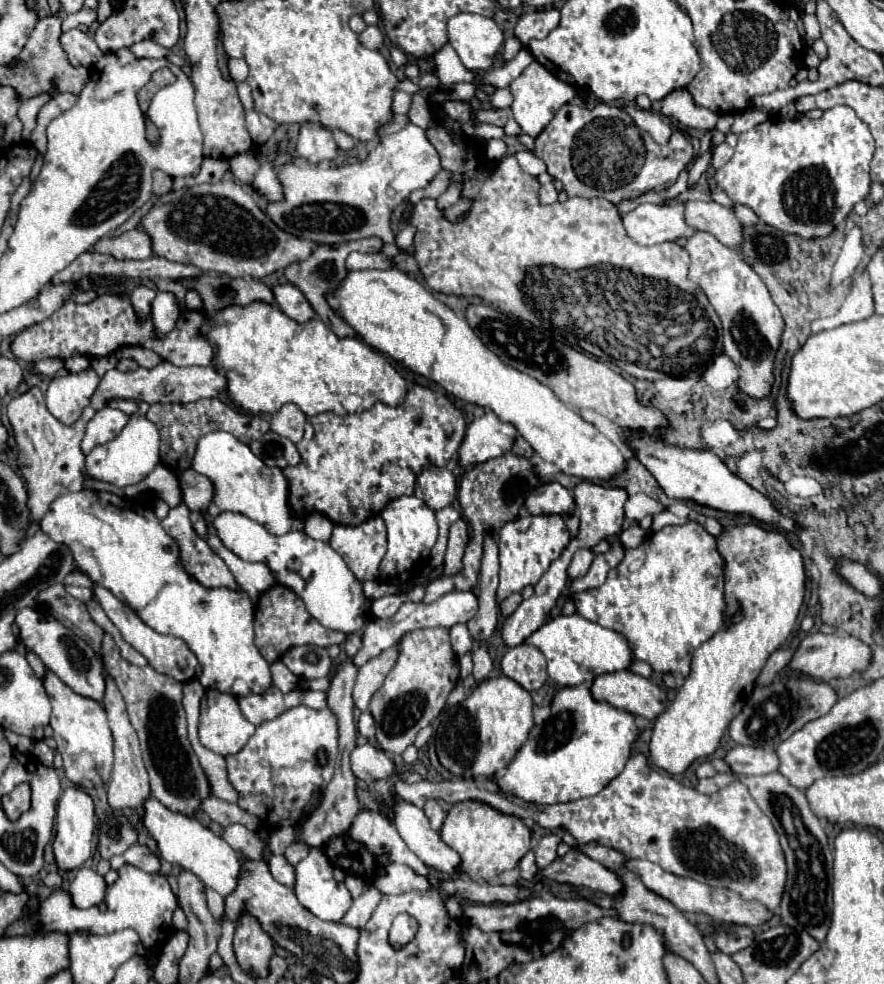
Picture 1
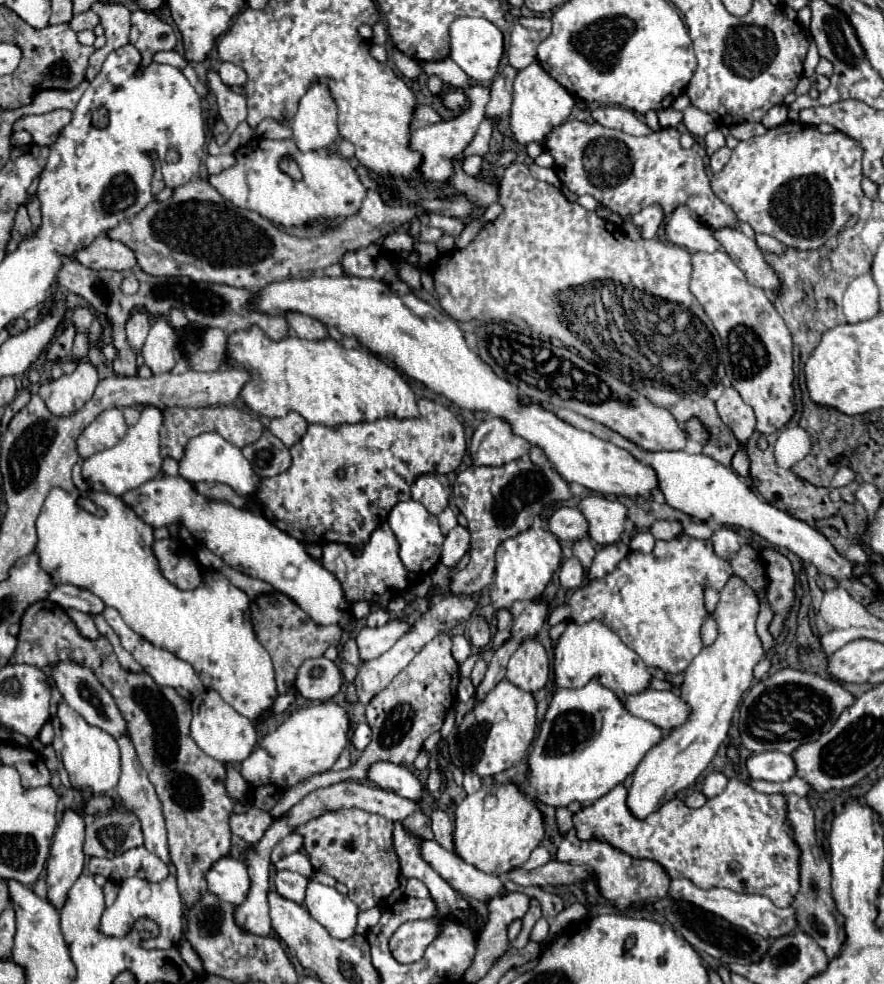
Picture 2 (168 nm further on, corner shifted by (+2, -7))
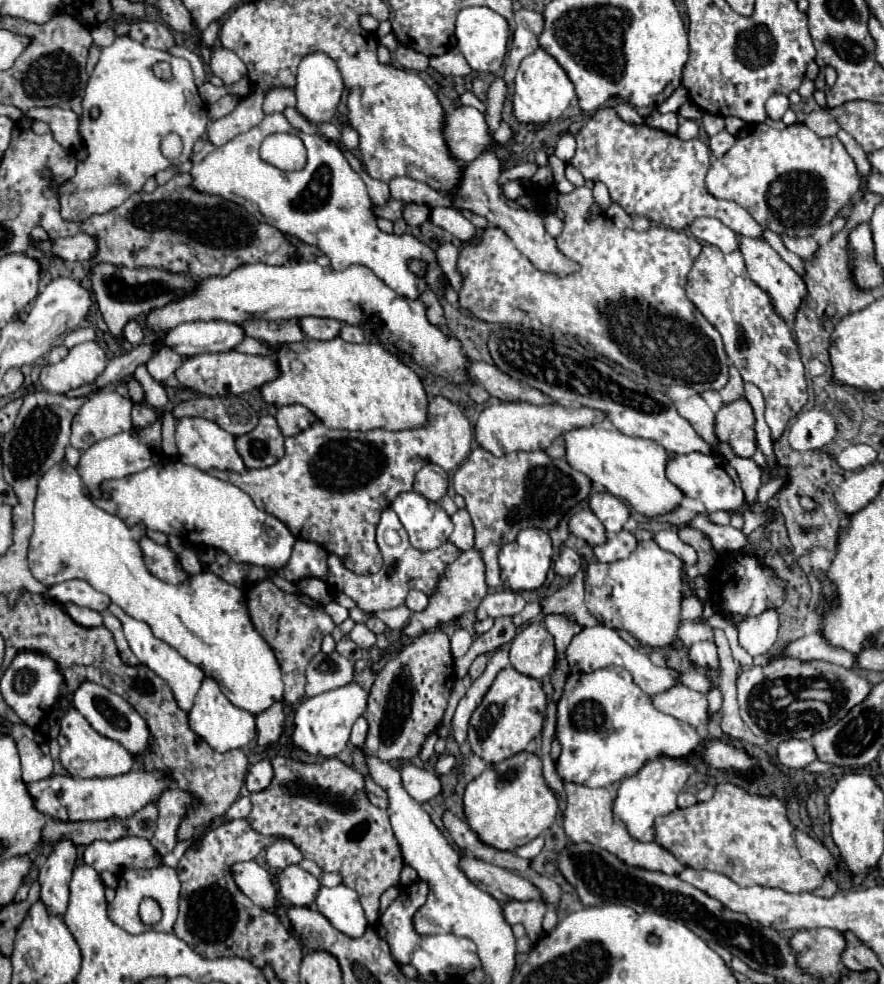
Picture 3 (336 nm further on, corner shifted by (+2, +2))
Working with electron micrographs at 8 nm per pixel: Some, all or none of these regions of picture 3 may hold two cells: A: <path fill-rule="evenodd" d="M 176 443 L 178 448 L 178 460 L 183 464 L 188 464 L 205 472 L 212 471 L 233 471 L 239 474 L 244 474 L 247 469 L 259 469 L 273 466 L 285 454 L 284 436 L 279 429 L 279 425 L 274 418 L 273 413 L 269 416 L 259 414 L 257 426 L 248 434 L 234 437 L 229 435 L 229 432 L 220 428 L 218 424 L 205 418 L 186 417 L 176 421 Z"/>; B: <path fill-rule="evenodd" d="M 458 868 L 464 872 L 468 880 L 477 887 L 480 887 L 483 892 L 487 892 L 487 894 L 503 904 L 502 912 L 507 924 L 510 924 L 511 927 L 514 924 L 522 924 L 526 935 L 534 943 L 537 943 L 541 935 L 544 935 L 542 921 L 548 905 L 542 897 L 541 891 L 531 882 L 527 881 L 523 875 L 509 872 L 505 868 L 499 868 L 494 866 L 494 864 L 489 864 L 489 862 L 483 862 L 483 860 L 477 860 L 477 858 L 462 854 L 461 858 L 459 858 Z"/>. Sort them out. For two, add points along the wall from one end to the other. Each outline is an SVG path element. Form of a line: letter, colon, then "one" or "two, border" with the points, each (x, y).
A: two, border (235, 437), (236, 451), (248, 468)
B: two, border (543, 900), (536, 898), (511, 899), (503, 904)

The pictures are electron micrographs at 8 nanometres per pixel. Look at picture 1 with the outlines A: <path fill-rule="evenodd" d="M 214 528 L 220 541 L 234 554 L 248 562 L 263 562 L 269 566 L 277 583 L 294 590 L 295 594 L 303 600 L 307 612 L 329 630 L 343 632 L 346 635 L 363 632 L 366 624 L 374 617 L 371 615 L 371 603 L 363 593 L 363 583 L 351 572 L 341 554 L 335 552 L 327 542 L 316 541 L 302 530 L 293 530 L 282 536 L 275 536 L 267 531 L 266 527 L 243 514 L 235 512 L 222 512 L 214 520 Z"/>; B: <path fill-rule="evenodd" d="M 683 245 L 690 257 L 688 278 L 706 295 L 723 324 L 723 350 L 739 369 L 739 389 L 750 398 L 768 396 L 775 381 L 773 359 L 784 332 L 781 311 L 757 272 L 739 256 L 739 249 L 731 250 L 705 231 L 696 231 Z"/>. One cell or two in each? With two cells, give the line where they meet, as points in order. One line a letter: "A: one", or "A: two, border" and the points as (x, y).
A: one
B: one

